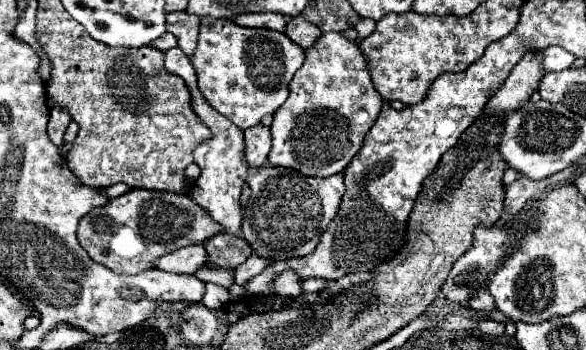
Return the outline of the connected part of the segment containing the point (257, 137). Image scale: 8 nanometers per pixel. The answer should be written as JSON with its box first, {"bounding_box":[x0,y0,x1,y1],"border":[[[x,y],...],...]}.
{"bounding_box":[245,125,271,167],"border":[[[265,125],[245,129],[245,163],[249,167],[267,165],[267,153],[271,147],[271,133]]]}

